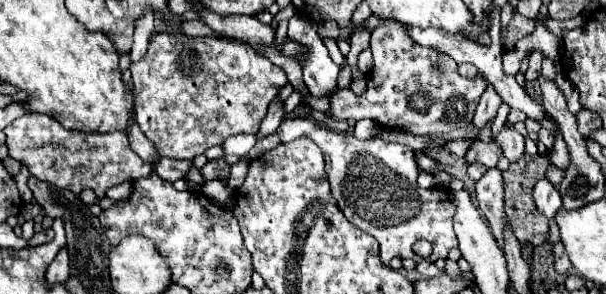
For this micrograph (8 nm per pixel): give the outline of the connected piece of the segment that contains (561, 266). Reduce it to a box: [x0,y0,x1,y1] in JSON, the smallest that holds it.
[552,242,572,274]

